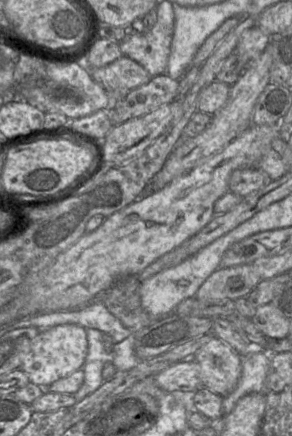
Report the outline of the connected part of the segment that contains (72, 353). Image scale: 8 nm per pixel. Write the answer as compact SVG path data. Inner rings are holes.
M62 324L41 329L21 352L21 369L29 382L47 388L53 382L82 369L88 353L86 329L77 324Z

